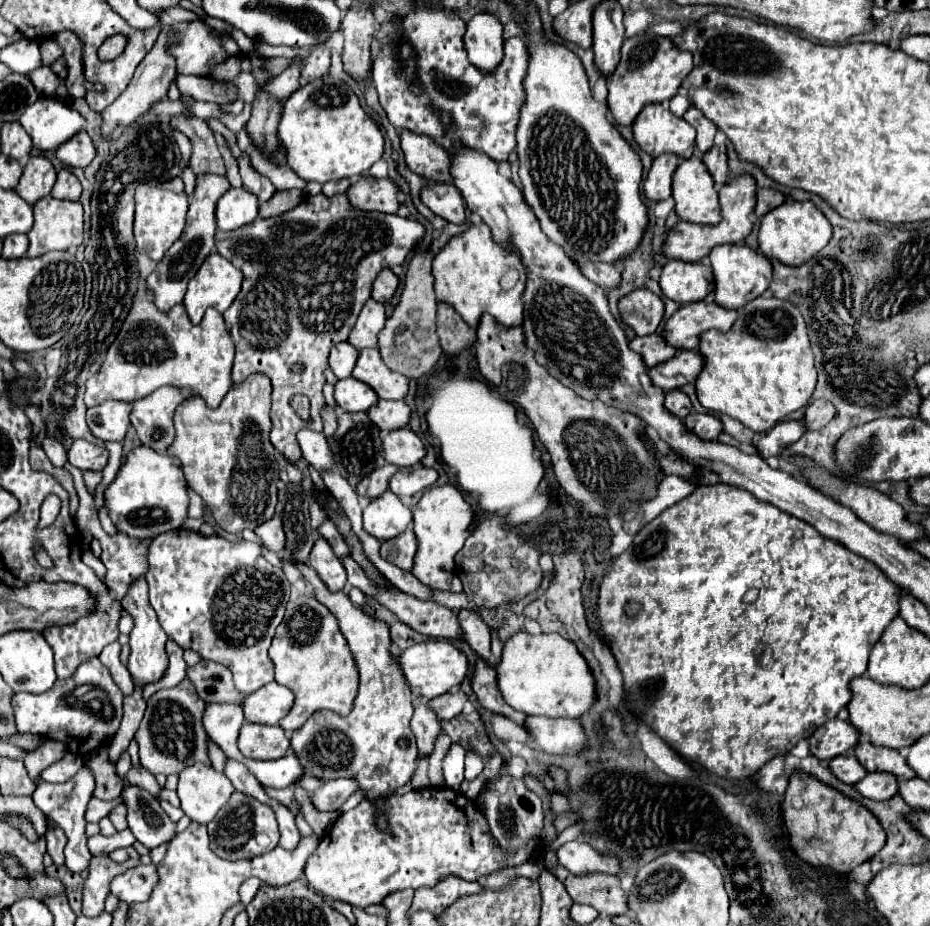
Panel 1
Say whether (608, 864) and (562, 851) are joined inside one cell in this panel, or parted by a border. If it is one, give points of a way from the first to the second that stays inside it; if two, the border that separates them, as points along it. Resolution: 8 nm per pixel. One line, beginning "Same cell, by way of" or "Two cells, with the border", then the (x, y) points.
Same cell, by way of (574, 860)

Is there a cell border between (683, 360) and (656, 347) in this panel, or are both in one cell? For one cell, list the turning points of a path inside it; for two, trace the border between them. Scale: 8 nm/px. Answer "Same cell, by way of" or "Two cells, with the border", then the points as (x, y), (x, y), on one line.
Two cells, with the border (648, 369), (661, 364), (661, 362), (666, 362), (678, 351)

